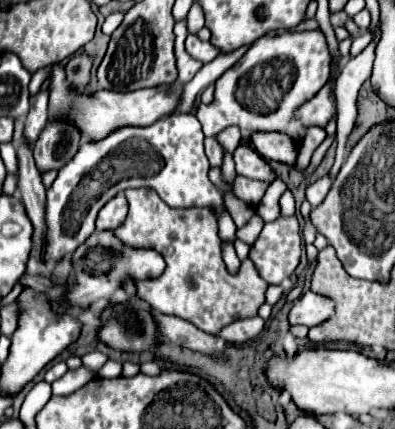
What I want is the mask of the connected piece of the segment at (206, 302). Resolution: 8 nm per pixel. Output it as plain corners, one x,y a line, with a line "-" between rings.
151,188
125,190
125,196
129,202
129,214
127,214
127,220
117,230
113,230
113,234
129,248
157,250
165,258
165,264
167,264
161,278
135,280
139,296
145,302
149,302
153,310
157,310
161,314
183,318
207,334
215,334
235,320
257,314
259,306
265,302
267,286
257,276
257,270
253,268
251,260
249,260
249,268
239,268
237,274
231,274
227,270
227,266
221,258
221,242
217,236
217,218
209,208
171,208

